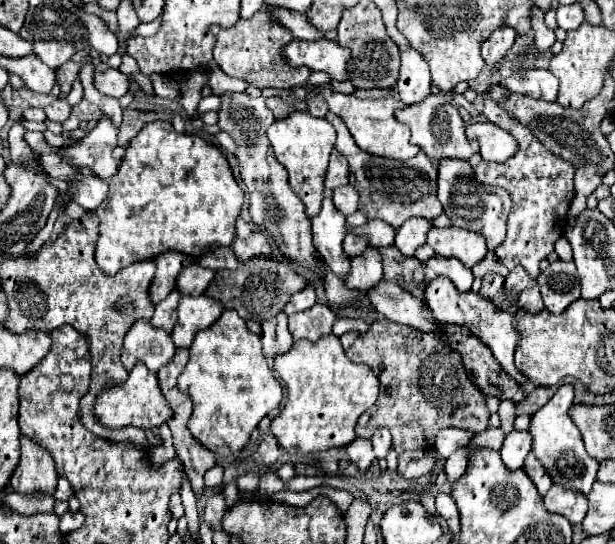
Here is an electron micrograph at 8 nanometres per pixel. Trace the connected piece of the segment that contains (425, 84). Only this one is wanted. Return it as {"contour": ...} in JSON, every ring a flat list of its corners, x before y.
{"contour":[[414,48,402,52,402,66,400,66,400,80,396,84,400,100,404,106,412,106,422,102,430,92,430,70,426,60,422,60,420,52,414,52]]}

